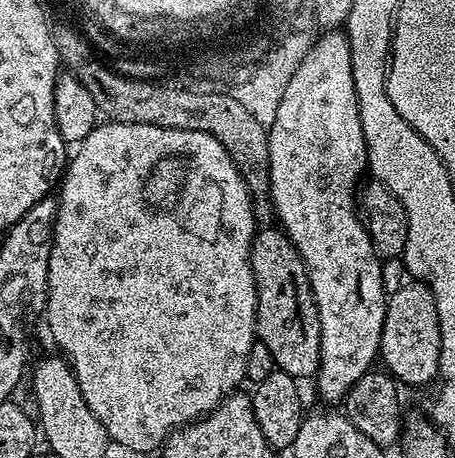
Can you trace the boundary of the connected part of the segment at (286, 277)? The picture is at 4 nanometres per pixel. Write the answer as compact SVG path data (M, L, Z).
M262 227L254 234L250 267L256 285L257 340L268 347L275 366L289 377L313 378L320 359L320 319L304 263L281 228Z

